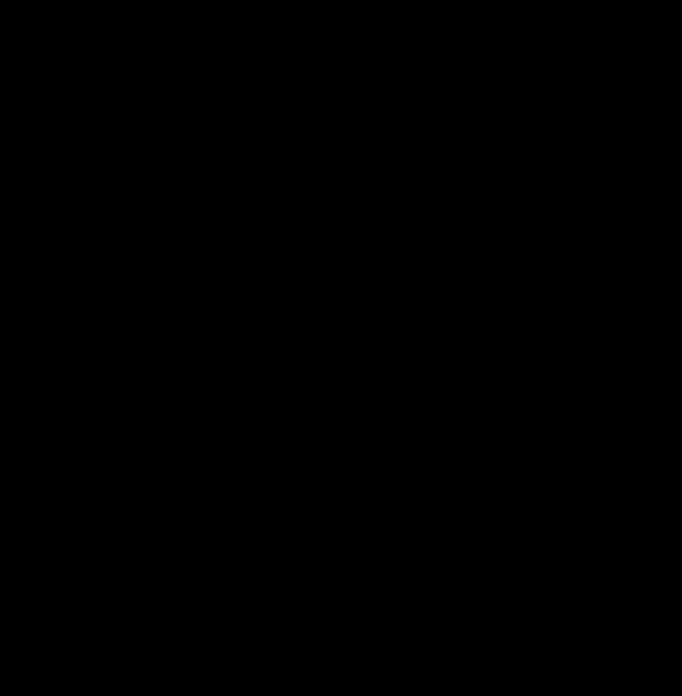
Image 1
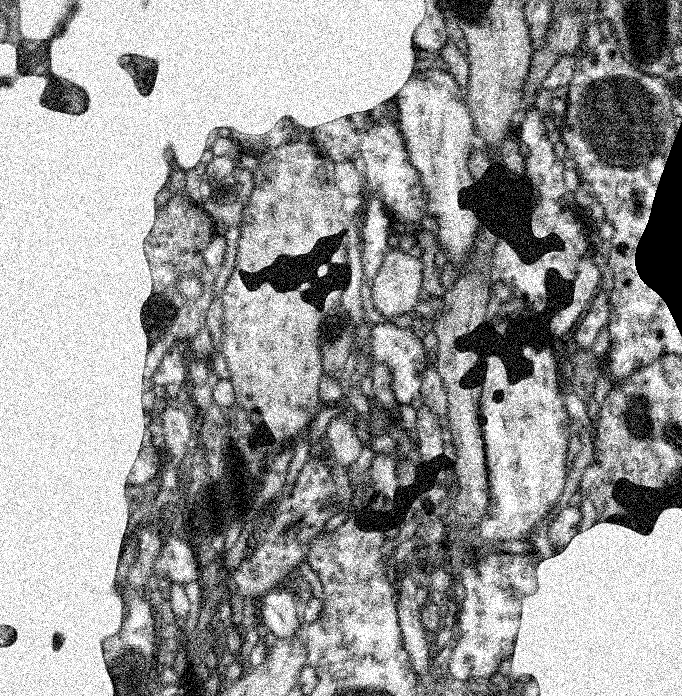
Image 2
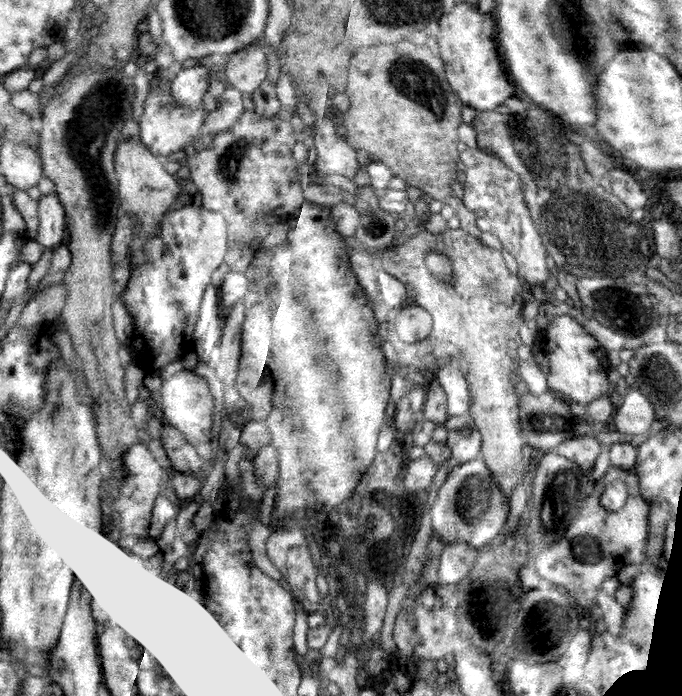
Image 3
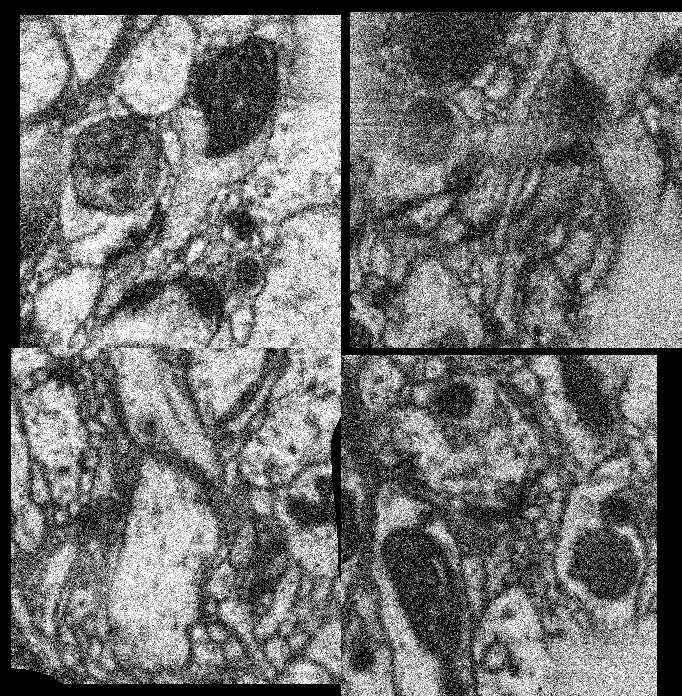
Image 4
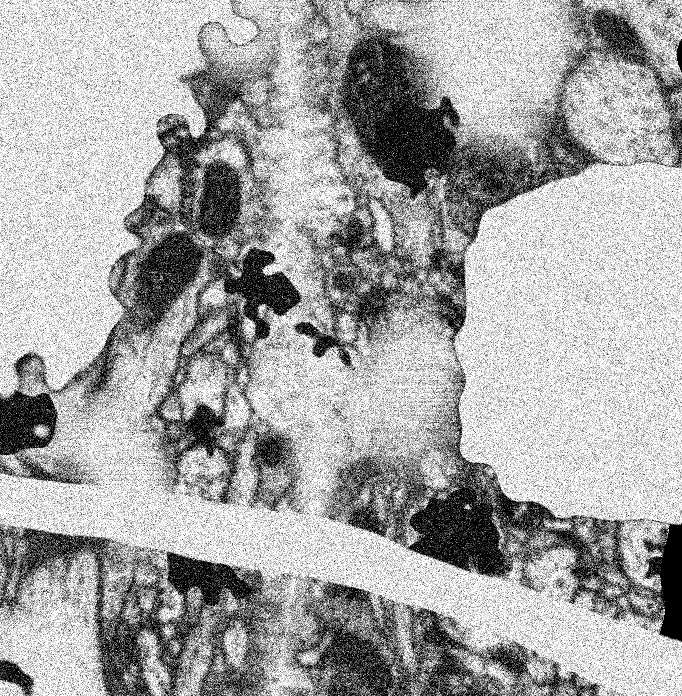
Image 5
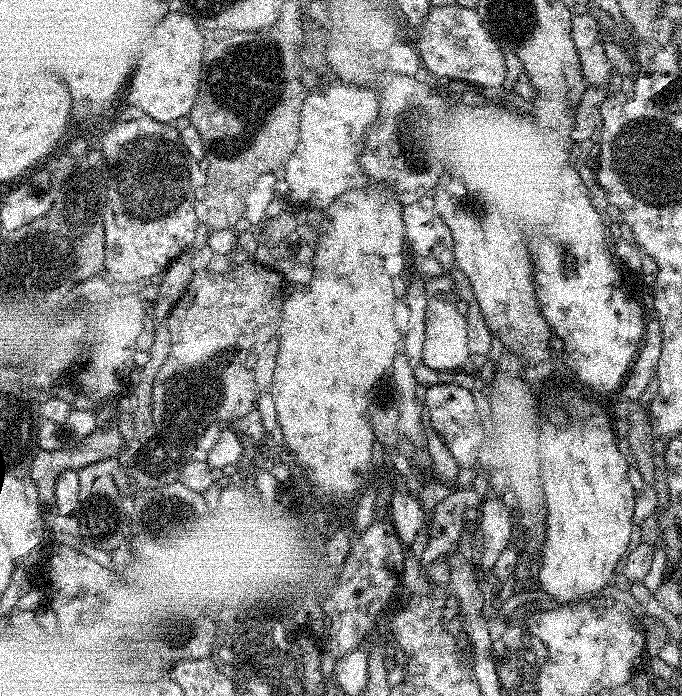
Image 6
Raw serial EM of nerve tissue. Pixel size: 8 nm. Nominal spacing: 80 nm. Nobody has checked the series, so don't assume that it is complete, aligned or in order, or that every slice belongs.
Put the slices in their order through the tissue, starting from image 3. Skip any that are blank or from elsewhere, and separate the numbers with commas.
3, 2, 6, 5, 4

